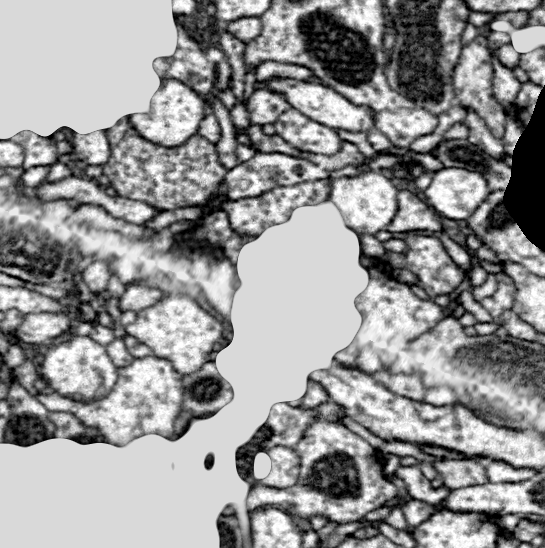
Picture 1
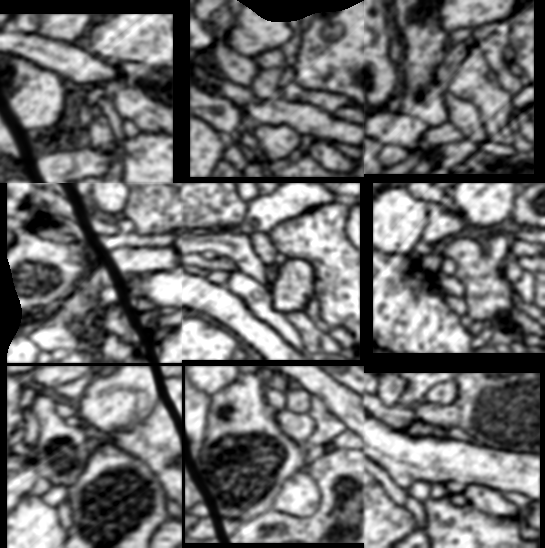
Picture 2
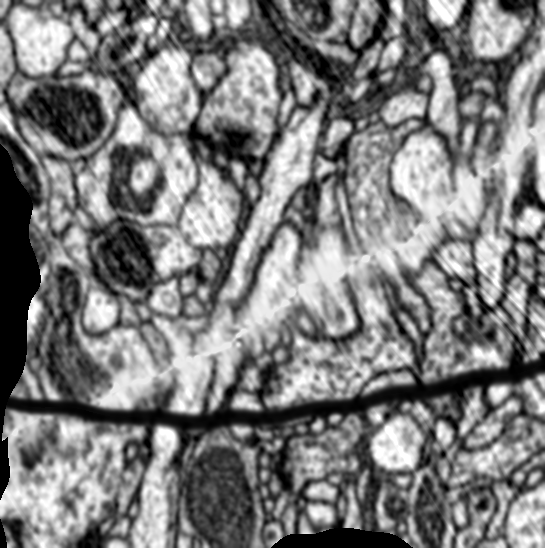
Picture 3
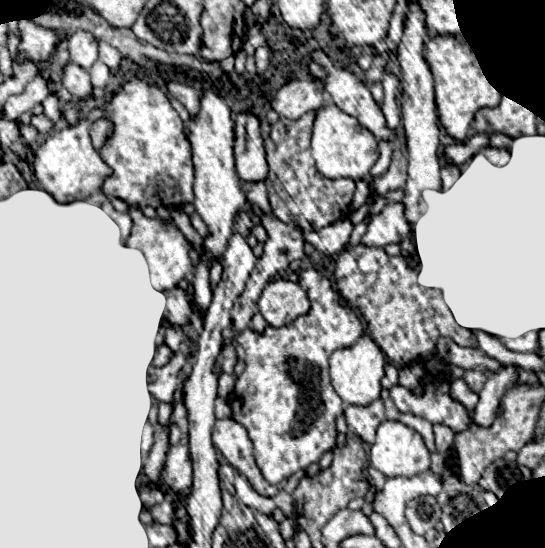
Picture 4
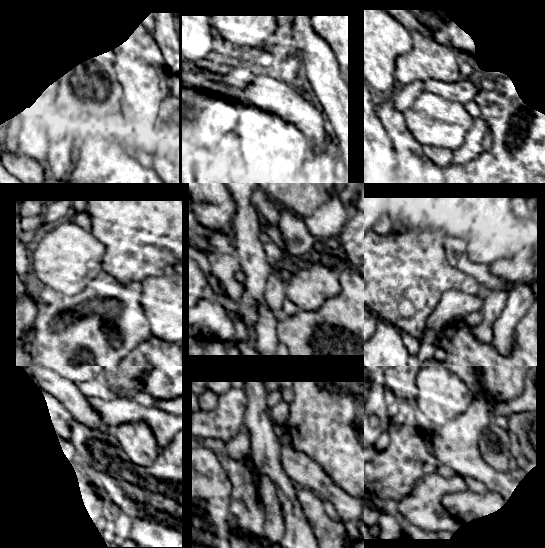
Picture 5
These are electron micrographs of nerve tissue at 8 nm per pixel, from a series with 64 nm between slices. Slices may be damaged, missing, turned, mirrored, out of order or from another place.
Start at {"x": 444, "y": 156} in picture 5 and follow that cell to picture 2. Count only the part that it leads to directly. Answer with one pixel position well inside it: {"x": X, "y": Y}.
{"x": 273, "y": 60}

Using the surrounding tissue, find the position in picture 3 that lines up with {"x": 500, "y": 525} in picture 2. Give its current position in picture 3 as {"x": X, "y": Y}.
{"x": 106, "y": 496}

